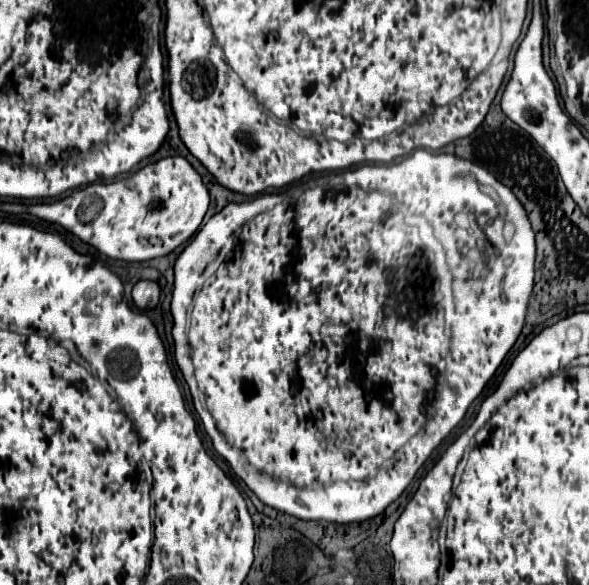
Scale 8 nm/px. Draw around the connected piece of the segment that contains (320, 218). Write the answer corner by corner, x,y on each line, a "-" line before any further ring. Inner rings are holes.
415,150
399,164
361,165
355,170
323,176
315,182
303,184
297,196
289,196
289,192
263,194
243,204
227,204
221,212
213,214
175,262
175,286
170,306
175,360
185,380
189,382
191,396
199,396
201,400
197,404
201,406
199,412
207,410
207,414
201,416
200,420
215,450
231,464
233,470
237,470
239,478
263,504
299,520
327,520
335,524
363,522
379,516
391,502
395,502
403,494
403,490
415,478
417,470
431,456
431,452
465,418
467,408
481,394
481,390
491,380
491,376
521,334
529,296
533,292
533,278
535,232
527,220
523,204
511,192
511,188
501,184
489,170
471,160
459,158
455,154
433,154
427,150
-
457,214
459,228
483,232
487,236
483,246
485,266
479,274
471,272
473,262
468,258
469,246
463,252
459,250
459,228
455,226
-
231,238
233,248
229,256
219,264
217,272
203,282
203,288
195,298
193,310
189,312
193,296
201,284
203,270
215,260
219,250

